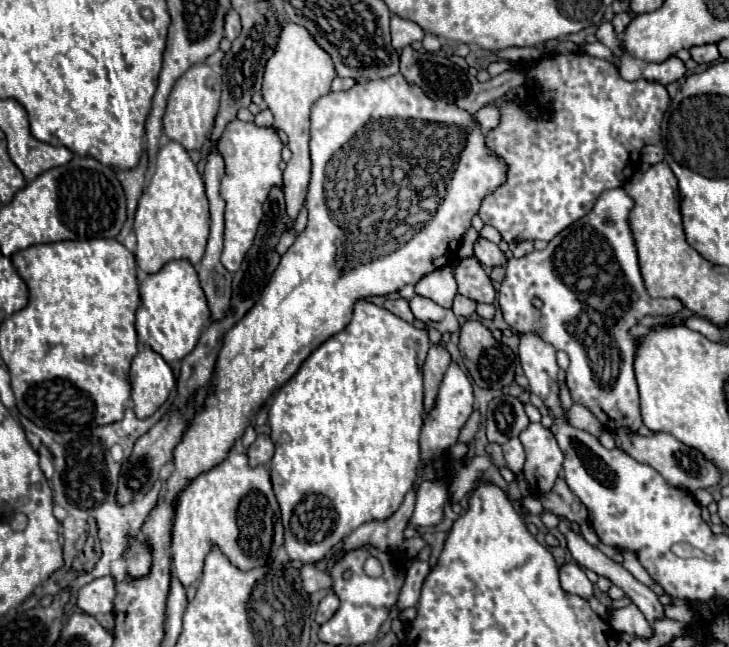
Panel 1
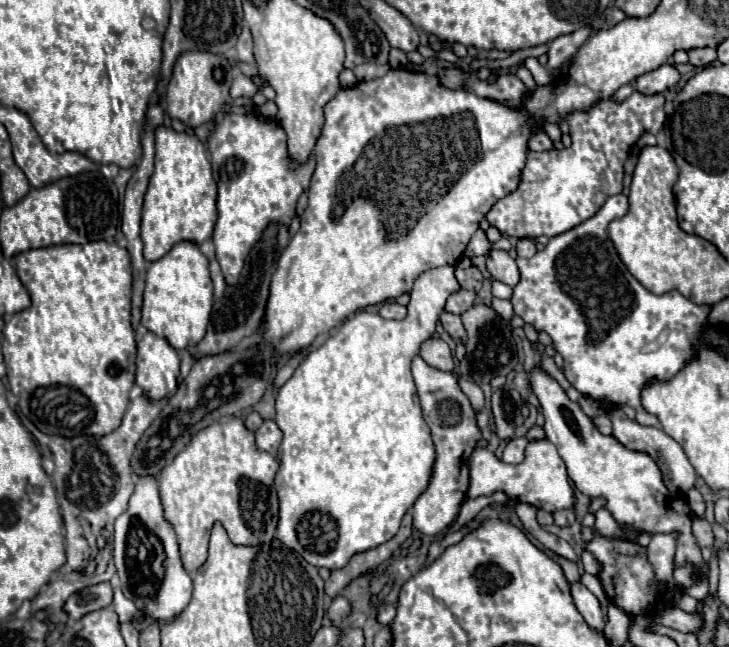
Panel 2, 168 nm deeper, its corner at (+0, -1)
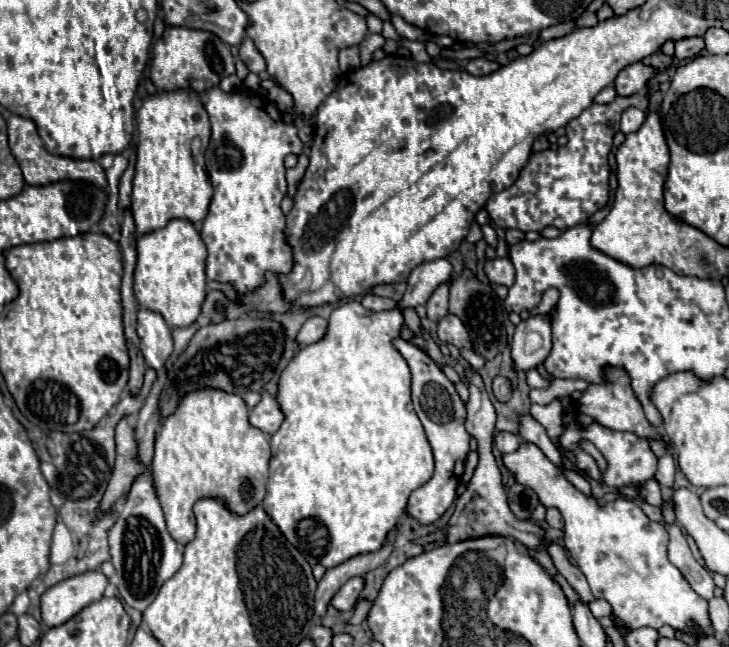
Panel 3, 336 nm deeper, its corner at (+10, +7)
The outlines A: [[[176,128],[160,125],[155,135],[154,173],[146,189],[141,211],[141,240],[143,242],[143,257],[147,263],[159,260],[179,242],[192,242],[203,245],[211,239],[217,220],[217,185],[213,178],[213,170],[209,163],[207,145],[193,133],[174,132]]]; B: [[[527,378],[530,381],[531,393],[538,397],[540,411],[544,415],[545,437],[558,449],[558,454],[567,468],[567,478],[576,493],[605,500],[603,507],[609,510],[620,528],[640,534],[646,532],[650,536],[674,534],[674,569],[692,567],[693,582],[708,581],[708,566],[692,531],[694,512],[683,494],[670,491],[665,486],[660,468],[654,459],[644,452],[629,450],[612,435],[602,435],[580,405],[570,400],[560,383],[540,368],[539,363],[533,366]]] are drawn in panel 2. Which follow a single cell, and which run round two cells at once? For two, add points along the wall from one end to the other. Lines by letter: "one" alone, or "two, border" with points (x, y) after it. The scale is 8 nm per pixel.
A: one
B: one

